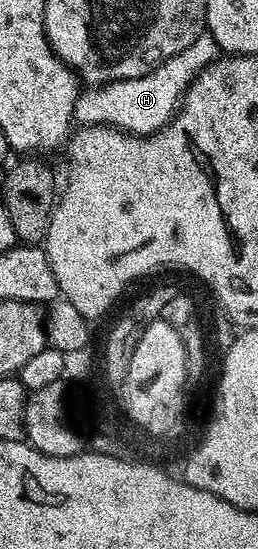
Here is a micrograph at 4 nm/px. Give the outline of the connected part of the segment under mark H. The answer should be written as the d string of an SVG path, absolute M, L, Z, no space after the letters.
M203 34L192 42L192 46L180 50L180 54L172 54L172 58L140 78L114 80L110 84L87 87L79 91L76 98L74 124L109 124L131 136L150 136L153 132L161 132L174 119L186 94L186 87L219 56L218 43L209 34Z

